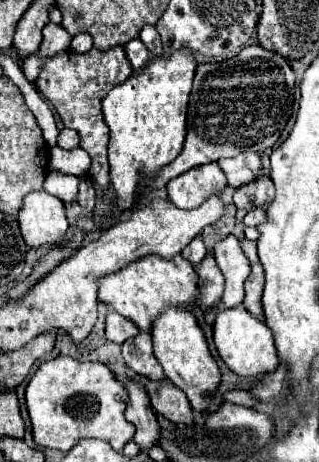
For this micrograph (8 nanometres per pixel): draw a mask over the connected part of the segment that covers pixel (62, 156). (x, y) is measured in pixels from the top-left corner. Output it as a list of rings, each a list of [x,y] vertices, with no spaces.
[[[58,146],[50,148],[50,170],[70,176],[84,176],[90,168],[90,156],[82,148],[62,150]]]

